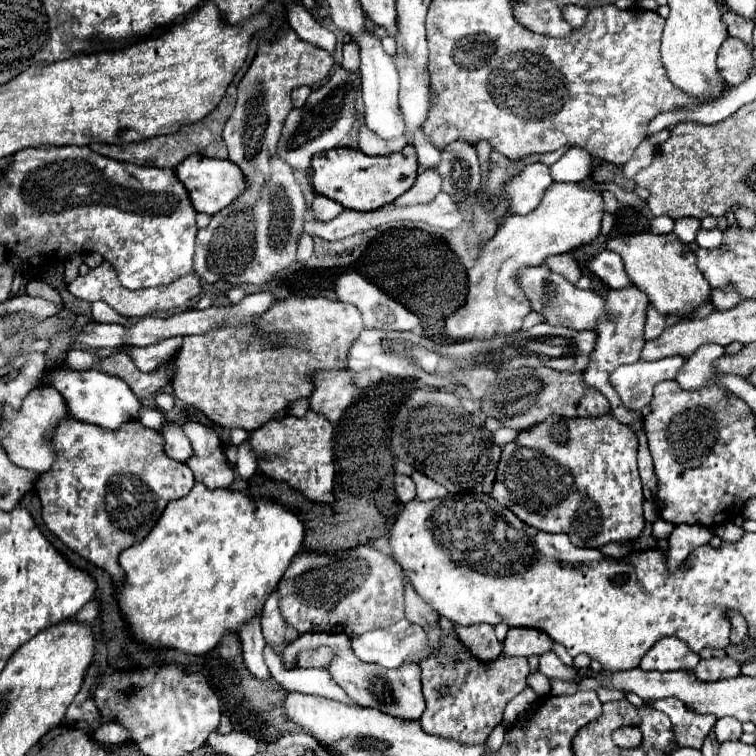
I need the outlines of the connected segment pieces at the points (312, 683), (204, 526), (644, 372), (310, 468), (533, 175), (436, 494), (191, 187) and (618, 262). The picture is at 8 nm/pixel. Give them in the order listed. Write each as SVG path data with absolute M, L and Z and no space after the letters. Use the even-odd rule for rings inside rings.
M264 648L264 660L274 680L278 680L290 692L318 694L324 698L338 700L342 704L356 704L346 692L332 680L328 670L286 670L272 648Z
M196 484L188 496L178 498L178 500L170 502L170 506L166 506L166 510L162 512L162 518L156 522L156 526L150 530L150 534L144 540L140 540L134 546L120 552L118 562L120 562L122 572L124 572L124 582L122 582L122 586L114 588L114 596L118 600L118 608L124 616L126 624L132 632L132 640L136 644L156 648L156 650L176 648L176 650L182 650L188 654L204 654L204 652L212 650L224 634L236 632L246 620L250 620L262 612L266 598L276 590L284 570L290 566L292 556L298 554L300 546L302 546L302 522L284 506L278 506L276 502L266 502L266 500L254 502L252 498L248 498L240 492L228 490L228 488L226 490L224 488L222 490L208 490L204 484Z
M680 356L662 358L656 362L634 362L620 366L610 374L610 384L618 392L624 406L642 410L652 398L652 388L662 380L674 380L686 360Z
M308 410L306 416L296 418L296 416L282 416L266 422L262 428L252 430L248 436L248 442L252 446L252 452L258 458L258 470L278 482L288 482L294 490L300 490L308 500L318 502L318 504L332 504L334 502L334 452L332 452L332 434L334 426L328 418L322 418L318 412ZM262 454L270 454L272 458L266 460Z
M526 166L506 184L510 210L514 214L530 214L540 204L544 192L552 182L554 180L548 166Z
M414 472L412 480L416 482L416 500L432 500L432 498L444 498L446 488L424 476L422 472Z
M192 154L184 162L180 162L174 168L174 174L184 184L184 188L188 190L192 206L198 212L204 212L210 216L216 214L218 210L226 208L226 204L230 204L234 198L238 198L238 194L242 192L242 186L244 186L242 172L238 170L238 166L234 166L234 162L218 160L218 158L206 158L200 154Z
M602 250L594 258L590 258L588 270L592 274L596 274L610 288L626 288L632 284L626 270L624 270L622 258L612 250Z

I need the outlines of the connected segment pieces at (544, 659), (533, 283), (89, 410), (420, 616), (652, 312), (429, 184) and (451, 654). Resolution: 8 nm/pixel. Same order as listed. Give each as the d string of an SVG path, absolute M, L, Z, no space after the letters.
M550 650L546 652L544 656L540 656L540 664L538 664L538 670L548 676L548 678L572 678L576 676L576 670L574 668L568 668L560 662L560 658Z
M528 266L518 272L518 284L522 286L522 292L532 302L532 310L540 312L546 322L556 326L568 326L574 330L594 330L598 320L606 318L604 300L592 292L592 290L580 290L574 284L566 282L560 274L554 274L546 266Z
M62 366L62 368L46 374L44 382L54 386L64 396L68 416L72 416L80 422L98 424L98 426L114 430L114 428L122 426L124 422L136 418L138 410L140 410L140 402L134 396L134 392L126 386L126 382L122 382L118 376L110 376L100 370L72 370L68 366Z
M406 584L406 592L404 592L404 612L406 612L406 618L414 624L420 624L420 626L436 626L438 624L438 614L430 608L430 604L418 596L418 592Z
M650 304L650 306L648 306L648 312L646 312L646 340L658 338L664 328L666 328L666 316L660 314L660 312Z
M428 168L426 172L422 172L412 190L404 192L394 204L396 206L414 206L414 204L426 204L430 200L436 198L436 194L440 192L440 186L442 186L442 178L438 174L436 168Z
M454 634L442 636L440 642L418 660L418 666L426 702L420 718L421 728L426 734L458 738L460 742L468 742L468 746L488 740L490 732L502 722L506 704L526 688L526 676L530 674L526 658L508 658L502 654L492 662L482 662L474 658L470 648Z

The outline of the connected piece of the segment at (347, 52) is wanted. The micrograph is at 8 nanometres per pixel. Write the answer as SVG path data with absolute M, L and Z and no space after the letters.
M348 42L344 44L344 60L342 66L350 72L356 72L360 66L360 46L356 42Z

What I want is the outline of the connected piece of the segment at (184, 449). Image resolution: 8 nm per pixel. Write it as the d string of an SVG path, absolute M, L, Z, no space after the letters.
M168 422L162 430L160 430L162 438L164 438L164 450L170 458L178 460L178 462L186 462L190 458L190 440L186 438L186 434L182 432L182 426L178 422Z

